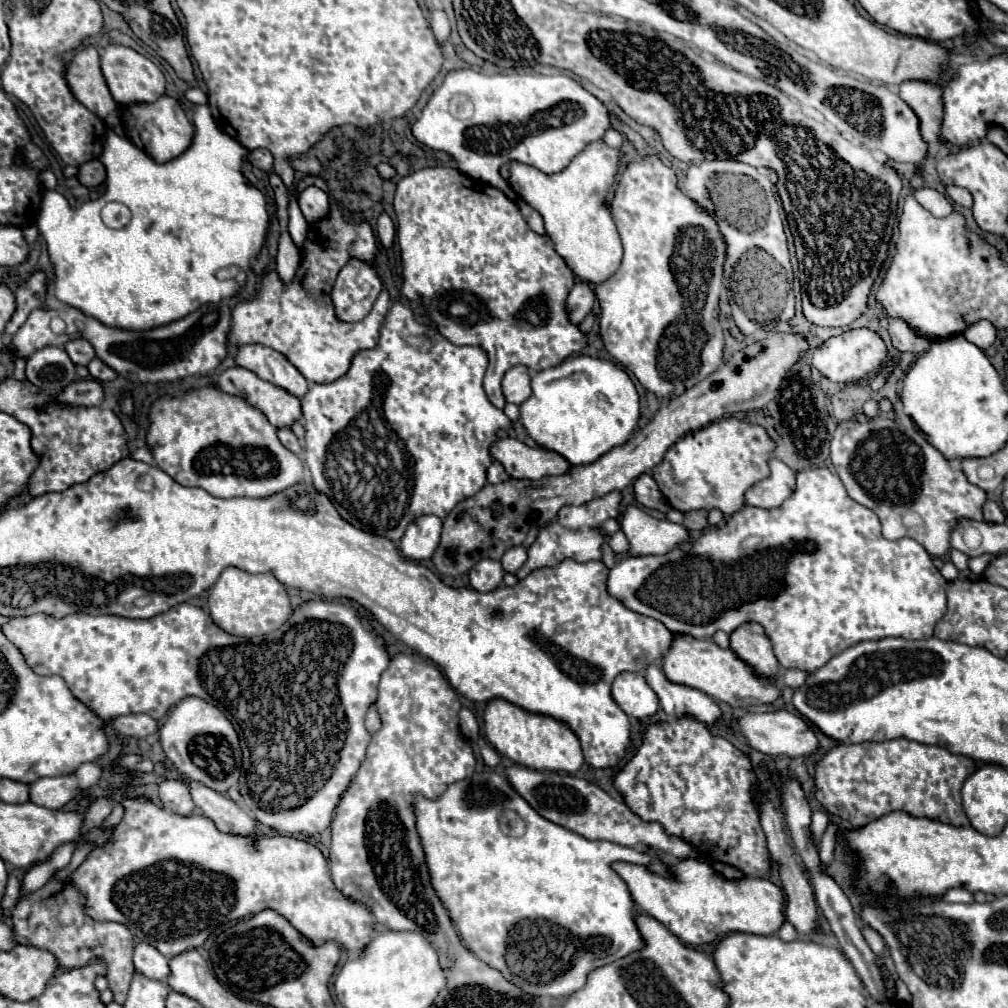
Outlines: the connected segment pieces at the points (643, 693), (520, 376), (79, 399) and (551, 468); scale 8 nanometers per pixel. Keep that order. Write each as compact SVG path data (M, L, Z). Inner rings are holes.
M623 672L613 682L613 698L627 716L637 720L649 718L659 708L657 694L649 688L643 674Z
M513 366L511 370L507 370L503 378L503 394L507 402L519 406L523 400L527 400L531 396L529 380L531 380L531 374L527 366Z
M79 380L57 394L57 400L73 406L99 406L105 400L105 390L99 380Z
M505 438L493 444L491 456L505 466L511 478L539 480L543 476L561 476L571 470L571 464L561 454L541 446L529 448L515 438Z

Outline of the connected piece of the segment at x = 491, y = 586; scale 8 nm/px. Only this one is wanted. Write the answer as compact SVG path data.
M485 558L469 570L469 582L477 592L491 592L503 584L503 574L499 560Z

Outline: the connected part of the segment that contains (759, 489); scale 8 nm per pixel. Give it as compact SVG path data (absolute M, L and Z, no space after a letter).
M769 458L769 468L771 468L769 478L757 482L745 492L745 502L749 506L777 508L793 494L795 472L777 458Z

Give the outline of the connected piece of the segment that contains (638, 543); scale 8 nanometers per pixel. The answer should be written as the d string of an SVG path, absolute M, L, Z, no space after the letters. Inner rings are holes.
M629 504L621 516L621 530L631 544L627 556L665 554L689 540L689 534L681 524L657 520L633 504Z

